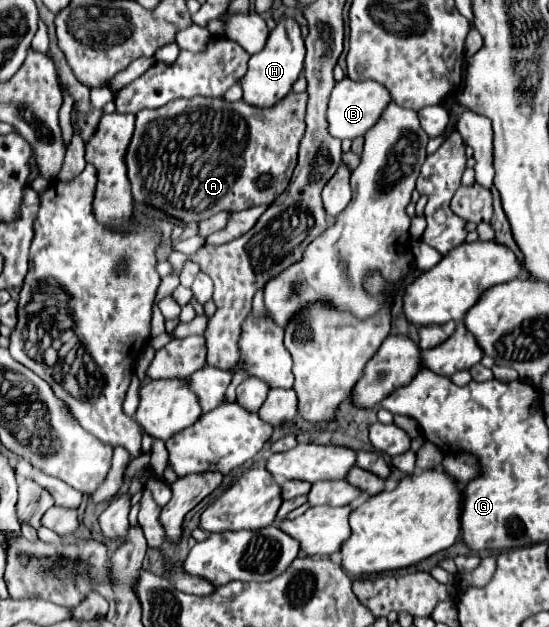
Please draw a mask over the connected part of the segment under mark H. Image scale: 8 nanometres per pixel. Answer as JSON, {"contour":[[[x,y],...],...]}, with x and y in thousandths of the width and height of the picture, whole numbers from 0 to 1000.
{"contour":[[[510,26],[503,32],[503,45],[488,57],[481,80],[474,80],[470,86],[455,93],[452,115],[448,121],[441,121],[437,137],[444,144],[444,163],[466,172],[495,172],[517,153],[525,153],[532,144],[532,134],[550,115],[554,86],[557,86],[557,77],[554,77],[554,64],[546,54],[546,38],[528,26]]]}

